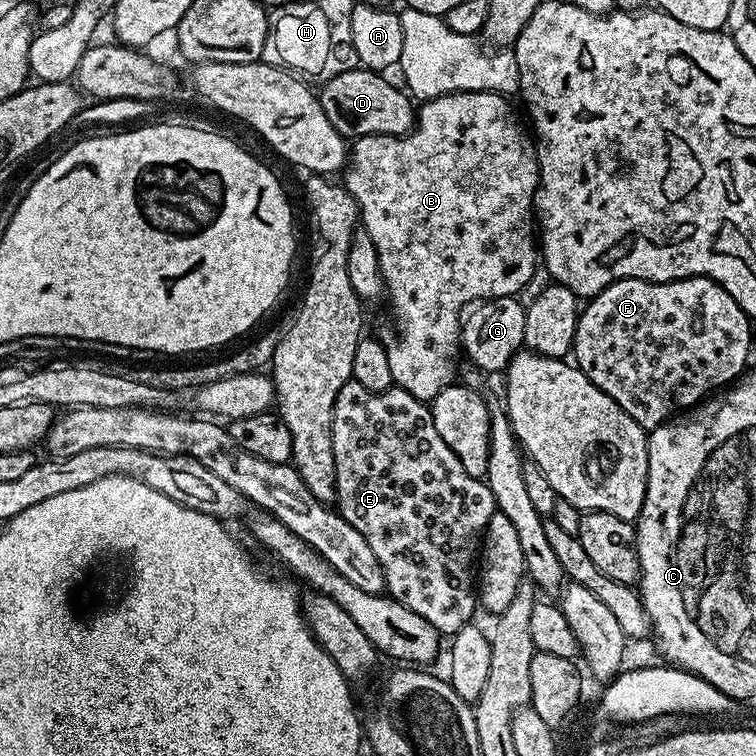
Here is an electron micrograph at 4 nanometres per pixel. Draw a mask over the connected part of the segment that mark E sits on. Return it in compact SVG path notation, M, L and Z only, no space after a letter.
M350 379L342 390L338 390L338 398L334 402L334 414L332 415L332 441L334 442L334 466L336 467L336 498L335 507L342 518L366 538L366 543L370 545L370 550L374 550L374 555L384 571L384 586L387 595L405 604L414 614L422 614L430 626L434 626L442 634L455 634L462 626L466 626L473 619L472 616L478 612L478 596L474 591L474 557L482 544L482 537L485 528L488 527L490 518L496 513L496 499L489 490L484 480L475 480L466 470L462 470L462 462L454 458L454 450L442 442L442 437L438 434L438 429L434 426L431 407L425 401L414 398L406 390L395 386L386 389L384 392L371 392L362 386L362 382Z

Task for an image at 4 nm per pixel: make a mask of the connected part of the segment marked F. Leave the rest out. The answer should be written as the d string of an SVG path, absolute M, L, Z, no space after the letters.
M709 276L667 280L665 284L615 280L585 304L588 305L585 308L583 305L576 317L576 337L571 350L574 363L598 390L618 402L618 406L646 430L658 427L685 410L695 409L705 397L731 385L749 367L753 325L738 302Z

